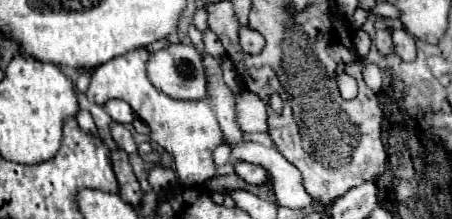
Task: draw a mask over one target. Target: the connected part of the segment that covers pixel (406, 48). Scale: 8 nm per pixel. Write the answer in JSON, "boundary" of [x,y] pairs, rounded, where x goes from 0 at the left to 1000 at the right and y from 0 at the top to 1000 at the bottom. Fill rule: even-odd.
{"boundary":[[[869,137],[869,228],[887,274],[918,274],[918,174],[896,137]]]}

